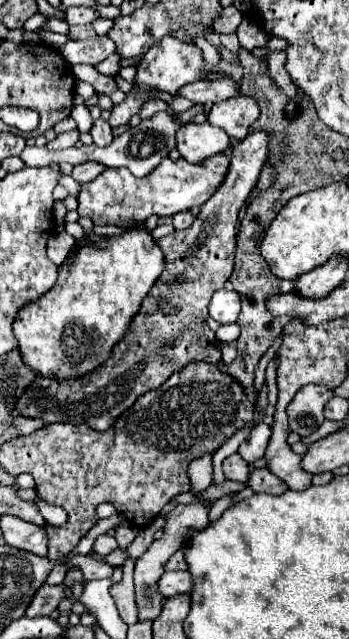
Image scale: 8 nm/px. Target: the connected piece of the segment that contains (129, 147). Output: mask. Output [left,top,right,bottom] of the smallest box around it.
[21,112,179,176]

